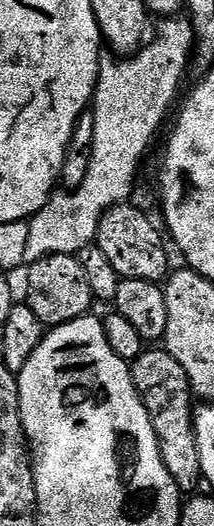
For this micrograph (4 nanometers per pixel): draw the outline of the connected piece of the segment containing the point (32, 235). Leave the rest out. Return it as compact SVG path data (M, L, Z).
M163 18L158 23L156 28L154 25L150 39L134 54L126 58L107 54L100 59L93 111L90 113L93 118L93 146L89 156L89 174L85 174L85 182L81 182L81 186L56 191L47 199L45 206L41 206L39 213L31 217L25 247L28 265L46 256L73 256L92 247L103 215L114 204L132 199L131 191L139 176L139 163L151 139L158 134L167 111L169 116L176 103L175 95L183 84L183 75L191 60L191 48L193 52L197 44L190 19Z

